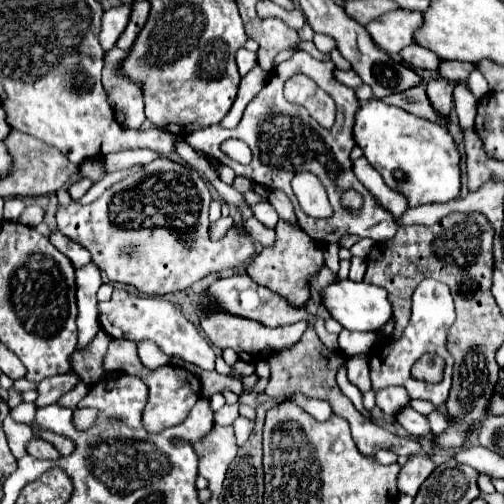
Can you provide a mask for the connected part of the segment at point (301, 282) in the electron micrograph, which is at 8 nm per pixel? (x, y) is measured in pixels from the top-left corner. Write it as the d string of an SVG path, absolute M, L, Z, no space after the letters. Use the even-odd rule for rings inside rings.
M279 219L277 223L277 237L275 243L271 247L263 247L247 265L245 273L257 283L263 285L267 289L271 289L273 293L281 295L283 299L289 301L289 305L293 305L295 309L303 309L305 303L311 299L311 291L309 291L309 279L321 271L321 267L325 265L323 259L323 251L317 247L317 243L305 235L299 227Z

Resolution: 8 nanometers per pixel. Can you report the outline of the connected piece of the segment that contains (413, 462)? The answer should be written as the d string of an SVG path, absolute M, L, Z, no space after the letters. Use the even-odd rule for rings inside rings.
M409 457L399 473L399 491L415 497L421 483L433 473L435 463L429 457Z

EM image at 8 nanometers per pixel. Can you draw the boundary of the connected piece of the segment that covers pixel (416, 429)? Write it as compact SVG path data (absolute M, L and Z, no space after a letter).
M405 407L397 417L395 421L399 425L403 425L403 429L407 429L413 437L417 439L423 439L427 435L431 435L431 427L429 427L429 421L425 415L417 413L413 407Z

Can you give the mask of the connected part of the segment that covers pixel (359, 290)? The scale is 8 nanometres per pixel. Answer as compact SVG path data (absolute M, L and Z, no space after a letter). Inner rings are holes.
M335 281L325 289L323 303L329 309L331 317L339 321L349 331L381 331L389 319L393 319L391 303L387 299L387 291L383 287L375 287L369 283L355 281Z

